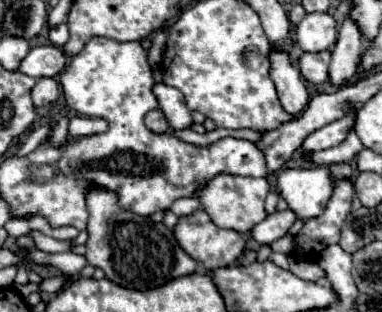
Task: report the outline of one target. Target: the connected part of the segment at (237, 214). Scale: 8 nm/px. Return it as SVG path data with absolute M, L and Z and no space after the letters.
M221 174L213 178L203 190L199 190L199 202L219 228L229 228L235 232L251 232L251 228L267 218L265 196L269 192L267 178L249 178L249 176L231 176Z

